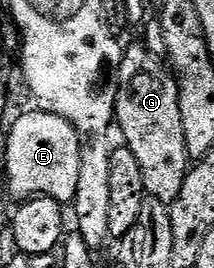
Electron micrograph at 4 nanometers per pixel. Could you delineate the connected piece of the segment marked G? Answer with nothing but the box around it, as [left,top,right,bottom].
[116,42,192,206]

